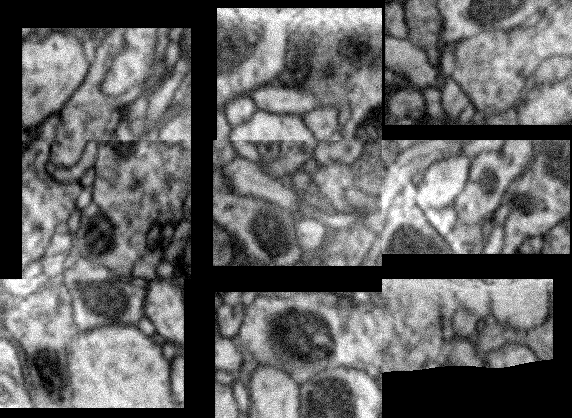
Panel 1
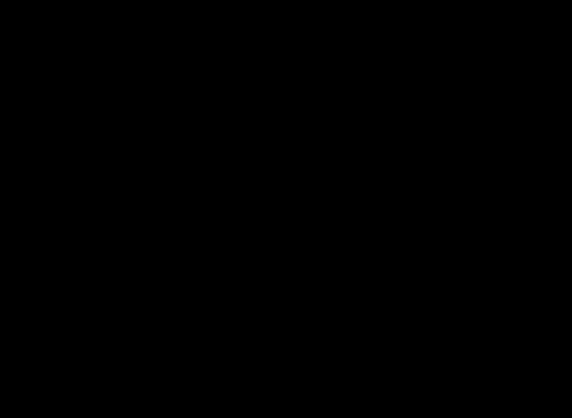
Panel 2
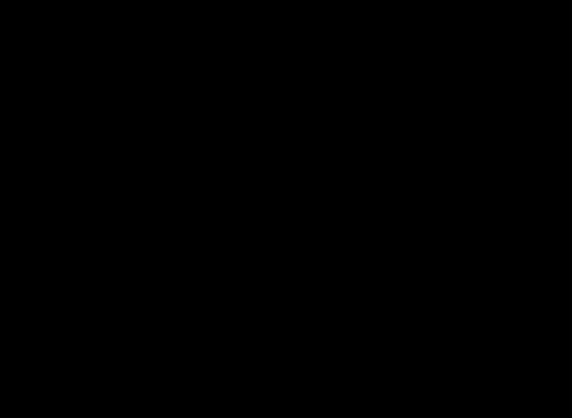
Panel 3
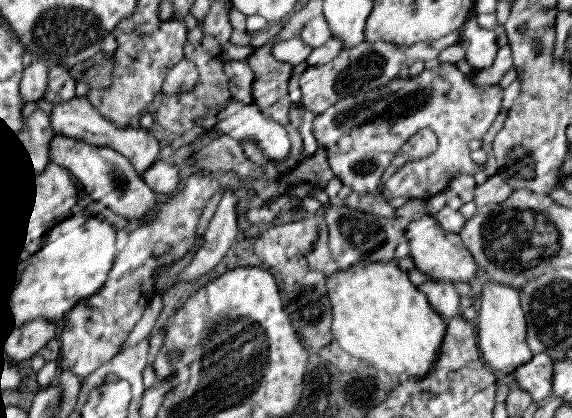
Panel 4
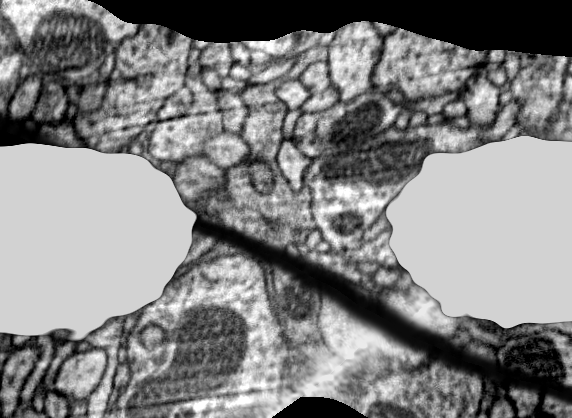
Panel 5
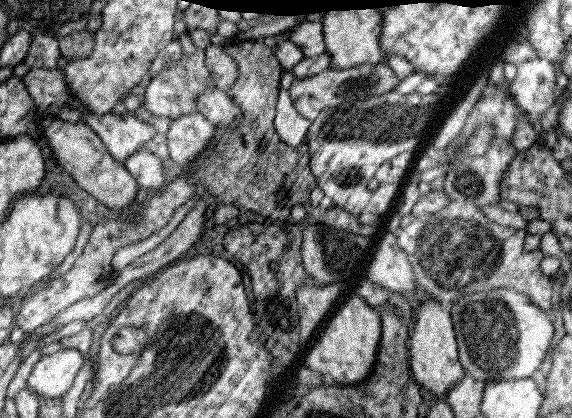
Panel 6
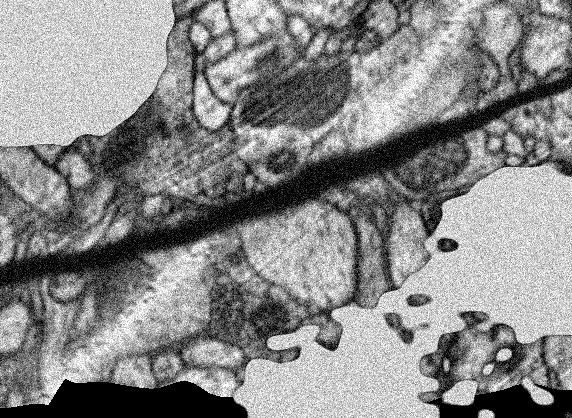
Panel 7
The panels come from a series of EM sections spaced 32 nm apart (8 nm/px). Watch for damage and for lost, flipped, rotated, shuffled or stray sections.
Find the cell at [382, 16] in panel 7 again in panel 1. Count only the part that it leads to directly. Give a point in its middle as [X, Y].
[68, 149]

